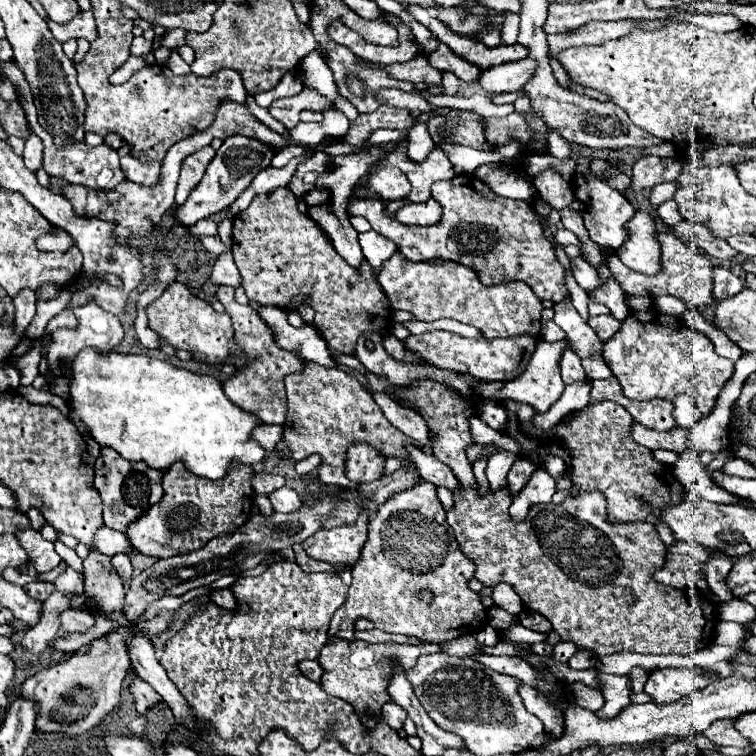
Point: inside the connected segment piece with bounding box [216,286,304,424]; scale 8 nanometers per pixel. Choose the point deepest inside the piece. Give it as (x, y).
(259, 387)

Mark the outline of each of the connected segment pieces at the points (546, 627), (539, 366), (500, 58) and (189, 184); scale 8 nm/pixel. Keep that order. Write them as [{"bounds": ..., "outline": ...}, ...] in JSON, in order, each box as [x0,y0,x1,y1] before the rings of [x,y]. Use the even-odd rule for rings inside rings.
[{"bounds":[519,609,552,633],"outline":[[[524,609],[519,615],[519,623],[524,627],[540,632],[549,633],[552,631],[552,625],[546,618],[538,614],[537,612]]]},{"bounds":[476,340,568,412],"outline":[[[540,340],[540,344],[536,344],[536,350],[532,354],[532,360],[528,362],[526,370],[516,378],[516,380],[510,380],[510,382],[478,382],[478,388],[476,392],[488,400],[494,400],[494,402],[500,402],[500,400],[516,400],[516,402],[522,402],[522,404],[528,404],[532,406],[536,412],[546,412],[564,392],[564,382],[560,378],[560,356],[564,352],[564,348],[568,348],[568,342],[562,340],[562,342],[556,342],[556,344],[550,344],[550,342],[544,342]]]},{"bounds":[442,30,528,72],"outline":[[[446,30],[446,34],[442,34],[442,42],[448,44],[454,54],[458,54],[464,60],[472,62],[474,66],[478,66],[480,72],[484,72],[484,70],[488,70],[496,64],[510,62],[510,60],[520,60],[520,58],[528,56],[528,50],[522,44],[490,48],[490,46],[484,46],[482,42],[474,42],[472,38],[452,34],[450,30]]]},{"bounds":[176,146,214,204],"outline":[[[206,146],[198,152],[194,152],[192,156],[188,156],[182,164],[182,172],[180,172],[180,180],[178,180],[178,188],[176,188],[176,204],[184,204],[184,200],[188,198],[188,194],[194,190],[194,186],[198,186],[198,182],[204,176],[206,166],[210,164],[210,160],[214,158],[214,150],[212,146]]]}]

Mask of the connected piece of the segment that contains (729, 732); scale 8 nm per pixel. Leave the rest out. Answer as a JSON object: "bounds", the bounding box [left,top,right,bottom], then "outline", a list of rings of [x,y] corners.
{"bounds":[706,720,750,748],"outline":[[[716,720],[710,730],[706,730],[706,736],[718,744],[718,746],[736,746],[746,748],[750,742],[734,728],[734,720]]]}

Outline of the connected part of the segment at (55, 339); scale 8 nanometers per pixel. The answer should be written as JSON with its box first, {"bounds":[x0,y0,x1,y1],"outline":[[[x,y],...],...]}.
{"bounds":[46,304,124,376],"outline":[[[86,304],[86,306],[74,308],[74,316],[76,316],[76,320],[78,320],[78,326],[76,326],[76,328],[58,328],[58,330],[54,330],[52,336],[50,336],[52,340],[50,340],[48,356],[46,356],[46,358],[48,358],[50,370],[52,370],[56,376],[58,376],[58,374],[64,374],[64,368],[60,366],[60,360],[62,360],[62,358],[70,362],[82,348],[88,348],[88,346],[98,348],[98,350],[114,350],[114,348],[120,344],[122,336],[124,336],[124,330],[122,330],[120,320],[118,320],[114,314],[98,308],[98,304]]]}

